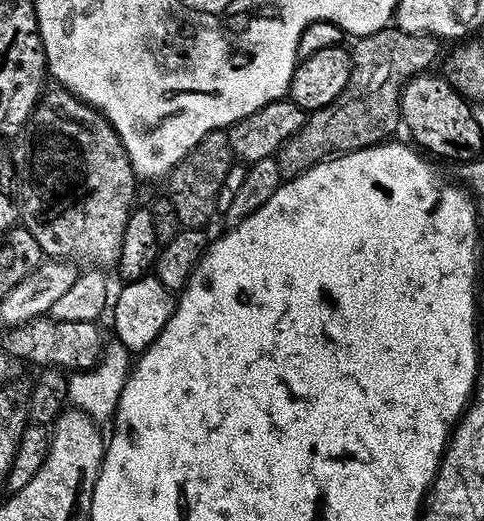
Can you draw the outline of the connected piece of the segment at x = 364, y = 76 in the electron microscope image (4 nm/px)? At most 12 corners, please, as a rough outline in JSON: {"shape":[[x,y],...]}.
{"shape":[[396,29],[352,48],[347,89],[275,158],[282,180],[392,140],[400,90],[438,40]]}

